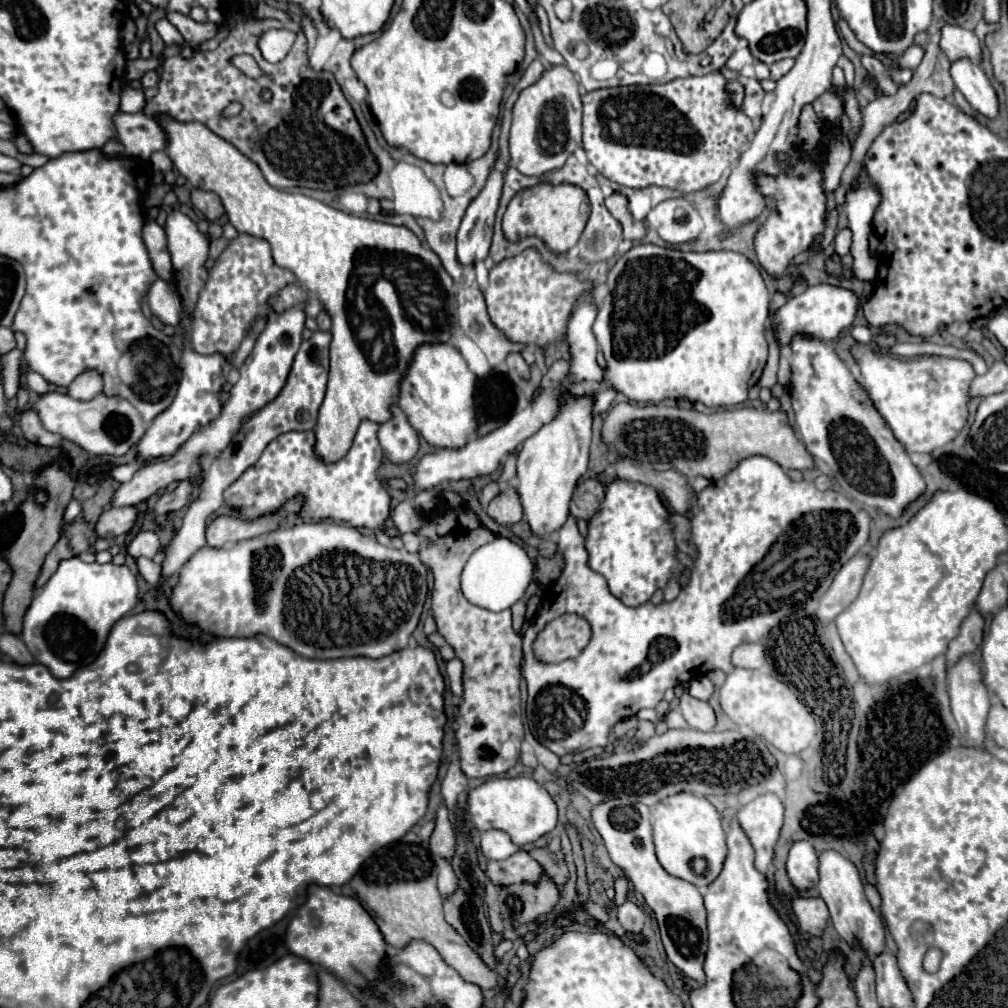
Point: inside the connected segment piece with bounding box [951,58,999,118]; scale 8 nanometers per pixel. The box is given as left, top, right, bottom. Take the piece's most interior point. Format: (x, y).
(968, 77)

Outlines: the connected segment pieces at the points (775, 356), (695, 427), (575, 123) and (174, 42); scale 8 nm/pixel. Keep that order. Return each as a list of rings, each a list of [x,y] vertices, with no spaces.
[[[771,342],[769,344],[769,360],[767,360],[767,366],[759,378],[759,386],[763,388],[771,388],[777,384],[777,366],[779,366],[779,344]]]
[[[619,402],[609,408],[603,420],[601,440],[605,446],[613,446],[613,456],[633,458],[641,464],[669,462],[683,476],[705,476],[707,480],[719,480],[733,470],[739,464],[739,454],[741,460],[755,454],[767,456],[785,470],[807,470],[815,466],[813,458],[807,454],[789,426],[787,414],[783,410],[769,412],[765,408],[737,408],[701,414],[697,410],[685,410],[677,406],[637,406]]]
[[[567,66],[547,68],[537,84],[519,94],[519,100],[513,106],[513,124],[509,134],[513,166],[525,176],[541,176],[545,172],[559,170],[581,146],[579,84]]]
[[[161,18],[155,26],[157,26],[157,32],[161,34],[161,38],[163,38],[163,42],[165,42],[167,46],[183,46],[183,44],[185,44],[185,40],[183,40],[183,36],[179,34],[179,30],[177,30],[167,18]]]

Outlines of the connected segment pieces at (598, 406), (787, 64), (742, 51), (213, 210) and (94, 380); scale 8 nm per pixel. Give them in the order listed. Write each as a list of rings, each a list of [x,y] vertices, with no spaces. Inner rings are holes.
[[[607,388],[607,390],[599,392],[599,396],[595,396],[595,414],[605,412],[611,406],[611,402],[615,400],[615,396],[617,396],[617,392],[613,388]]]
[[[791,58],[791,60],[775,62],[775,64],[771,66],[771,80],[779,80],[781,76],[785,76],[785,74],[793,68],[793,64],[795,64],[795,60],[793,60],[793,58]]]
[[[741,46],[741,48],[737,48],[737,50],[735,50],[735,54],[729,58],[727,68],[729,68],[731,72],[737,72],[737,70],[741,70],[743,66],[753,64],[753,62],[755,62],[755,58],[751,56],[749,48],[747,48],[747,46]]]
[[[193,190],[191,192],[191,202],[197,210],[201,210],[205,214],[205,218],[209,222],[221,218],[225,214],[223,210],[223,204],[221,204],[221,198],[213,192],[205,192],[205,190]]]
[[[83,372],[69,384],[67,394],[77,400],[91,400],[101,390],[103,390],[103,380],[99,372]]]

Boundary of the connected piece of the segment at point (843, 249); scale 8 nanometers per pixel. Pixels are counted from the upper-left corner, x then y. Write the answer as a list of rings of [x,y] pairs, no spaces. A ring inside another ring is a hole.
[[[841,228],[833,242],[835,242],[835,252],[839,256],[845,256],[849,252],[849,248],[851,248],[851,230],[849,228]]]

